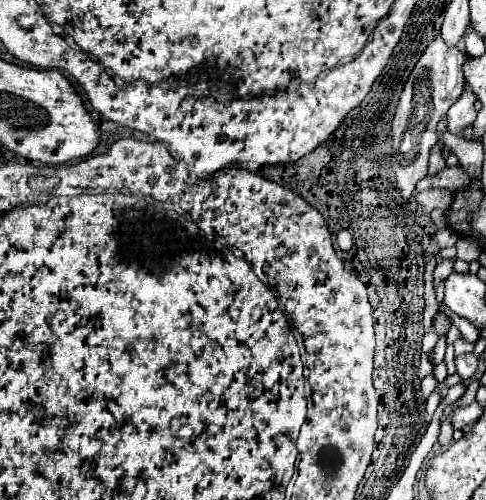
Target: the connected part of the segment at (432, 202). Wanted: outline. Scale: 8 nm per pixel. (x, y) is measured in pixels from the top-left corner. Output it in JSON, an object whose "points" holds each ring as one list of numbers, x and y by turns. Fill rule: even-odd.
{"points":[[426,190,418,194,418,204,426,214,430,214,434,208,440,208,446,212,452,200,454,200,454,194,450,190]]}

